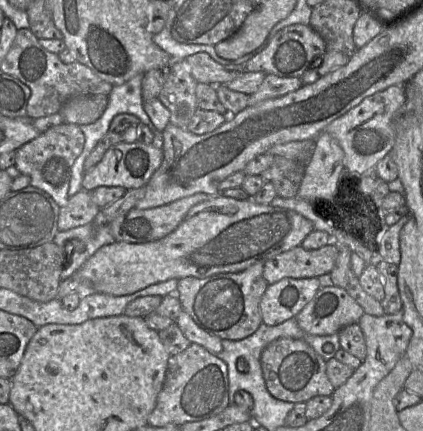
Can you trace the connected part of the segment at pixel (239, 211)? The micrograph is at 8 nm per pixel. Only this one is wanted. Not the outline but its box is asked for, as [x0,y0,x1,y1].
[77,193,314,296]

